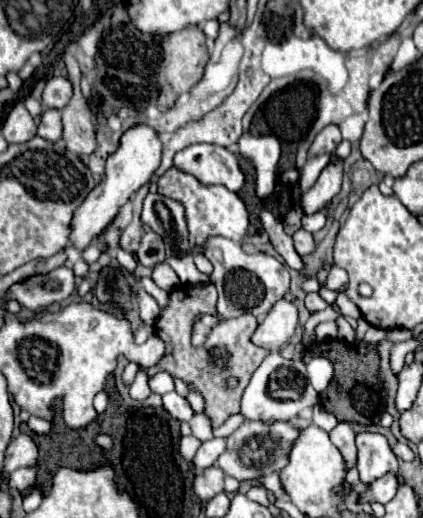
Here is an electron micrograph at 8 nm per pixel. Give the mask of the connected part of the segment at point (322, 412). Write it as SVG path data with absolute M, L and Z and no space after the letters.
M321 404L313 407L312 422L328 433L338 424L336 417L327 412Z

